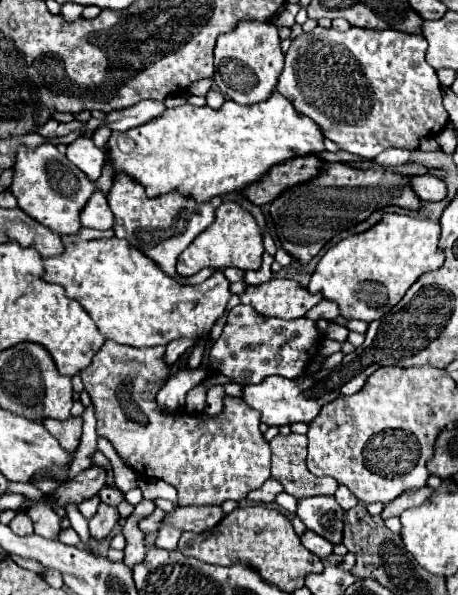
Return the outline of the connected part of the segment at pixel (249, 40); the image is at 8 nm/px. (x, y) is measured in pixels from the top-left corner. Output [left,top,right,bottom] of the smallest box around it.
[214,22,284,104]

